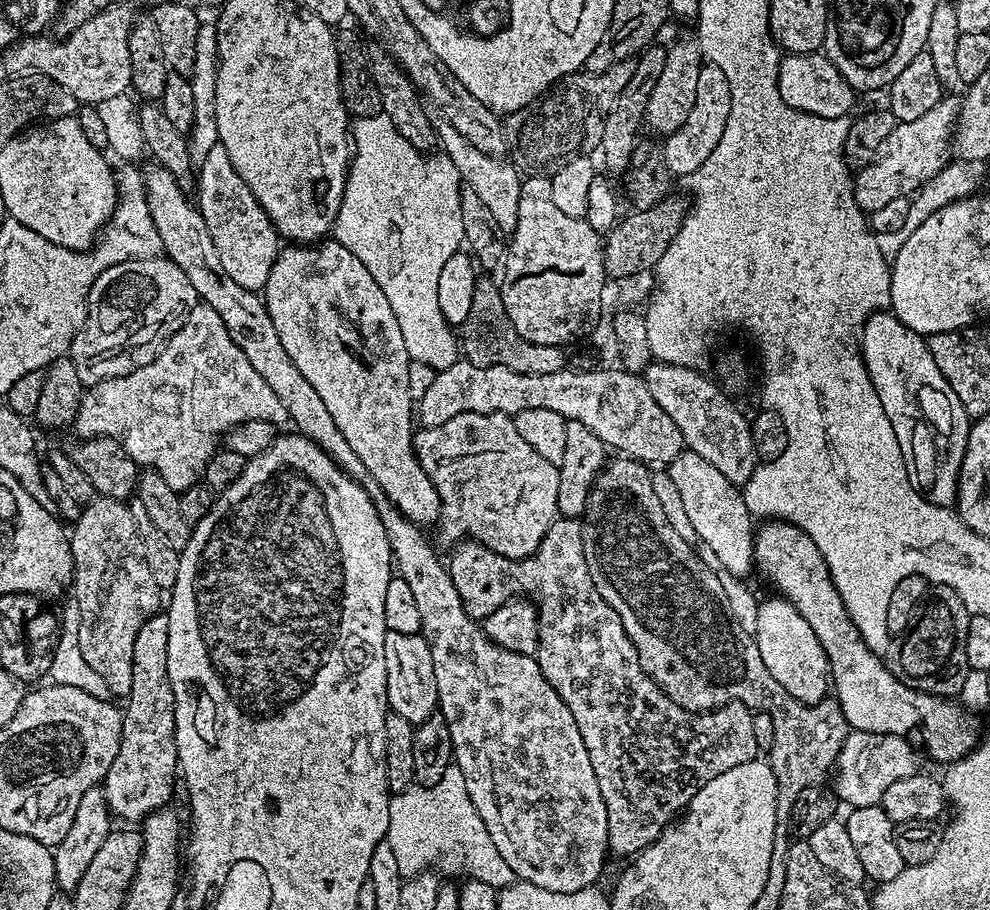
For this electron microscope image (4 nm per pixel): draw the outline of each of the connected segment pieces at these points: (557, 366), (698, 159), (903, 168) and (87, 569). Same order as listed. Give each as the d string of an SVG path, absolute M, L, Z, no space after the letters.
M477 279L470 314L466 314L466 322L458 326L458 343L463 359L474 366L506 366L506 370L514 370L518 374L554 374L566 367L563 347L526 342L526 338L514 330L510 318L506 318L506 306L502 306L500 285L495 279Z
M705 63L698 74L698 98L694 98L694 110L690 110L690 118L682 122L674 134L663 137L664 155L662 161L673 177L687 178L710 158L710 150L718 146L718 138L722 138L722 130L726 130L726 118L730 118L730 82L726 82L726 74L718 70L718 66Z
M956 94L945 95L938 102L938 106L933 106L922 114L922 118L914 118L914 122L899 122L890 138L880 148L880 155L874 163L866 166L861 172L855 173L852 192L856 196L856 201L865 214L871 214L874 210L882 210L882 206L889 204L894 198L903 196L911 197L917 193L928 179L934 178L944 165L950 160L950 149L954 144L954 129L956 126L956 116L960 112L961 97Z
M101 496L83 505L80 516L74 521L70 532L72 546L71 591L76 591L74 602L80 611L78 626L78 646L85 669L88 668L113 692L113 697L127 698L132 685L132 655L134 638L138 630L162 608L162 589L154 582L150 566L144 557L144 541L140 538L140 524L132 517L129 505L123 500L111 500Z

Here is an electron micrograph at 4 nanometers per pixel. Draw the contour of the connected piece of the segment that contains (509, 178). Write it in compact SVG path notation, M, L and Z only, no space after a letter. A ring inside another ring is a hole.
M437 119L434 131L439 147L444 147L441 148L443 155L448 156L450 162L454 162L461 181L470 190L475 190L478 198L482 198L482 203L490 209L490 214L493 215L494 222L499 226L501 233L510 234L518 222L521 173L517 172L507 159L491 152L478 150L478 146L470 146L470 142L466 142L466 138L462 138L462 134L458 134L458 130L454 130L454 126L450 126L450 122Z

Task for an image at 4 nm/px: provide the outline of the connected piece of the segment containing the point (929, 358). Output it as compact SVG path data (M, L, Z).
M881 310L864 323L862 355L874 382L874 390L878 390L878 398L882 398L882 410L886 410L886 418L890 418L894 426L894 438L898 438L906 470L916 488L931 504L955 505L960 467L968 445L970 417L962 402L958 402L958 394L954 394L950 382L946 382L942 370L938 370L938 362L934 362L934 354L930 354L927 339L910 330L910 326L893 316L891 311Z

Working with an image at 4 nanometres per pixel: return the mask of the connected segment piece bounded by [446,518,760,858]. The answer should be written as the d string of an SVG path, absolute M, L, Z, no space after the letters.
M557 518L550 526L550 530L546 530L546 534L542 538L542 542L535 554L522 558L521 560L506 558L502 554L498 554L494 550L482 546L476 540L469 540L467 538L459 541L453 548L456 549L453 550L452 557L447 557L446 567L450 578L454 582L454 590L458 590L458 598L462 598L463 611L465 613L469 612L476 619L476 622L483 621L485 616L494 614L494 610L498 610L498 606L502 606L511 600L531 598L534 601L536 611L540 614L538 650L535 655L536 661L546 678L546 682L550 682L550 686L560 695L562 702L566 702L570 714L574 714L574 722L578 726L578 734L582 734L582 742L586 742L586 750L590 754L590 766L594 766L594 774L598 778L598 790L602 790L602 802L606 802L608 851L613 857L635 857L637 852L653 844L664 833L664 829L673 823L674 817L677 814L683 813L687 809L688 803L694 798L694 794L698 794L698 790L702 790L702 786L706 786L706 782L710 782L710 778L718 778L718 774L726 774L726 770L734 770L734 766L742 766L742 762L750 762L751 760L757 759L760 747L758 746L758 742L754 742L752 709L746 707L744 704L734 703L723 704L722 707L713 708L710 712L701 712L699 714L688 712L687 709L678 706L678 702L674 702L669 698L645 674L644 667L641 666L640 659L636 653L636 648L632 645L632 639L629 638L622 626L622 618L618 618L614 606L610 606L610 602L606 602L606 598L602 598L602 594L598 594L598 586L594 586L594 578L590 578L590 570L586 566L584 529L579 519Z

